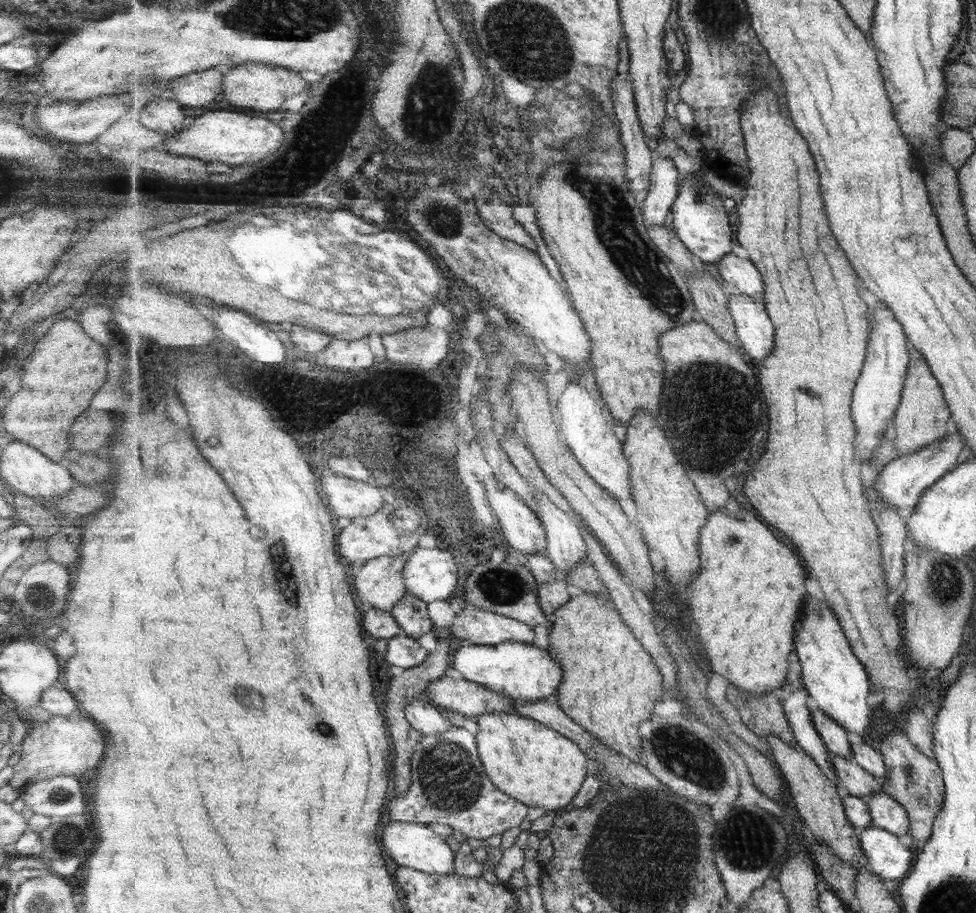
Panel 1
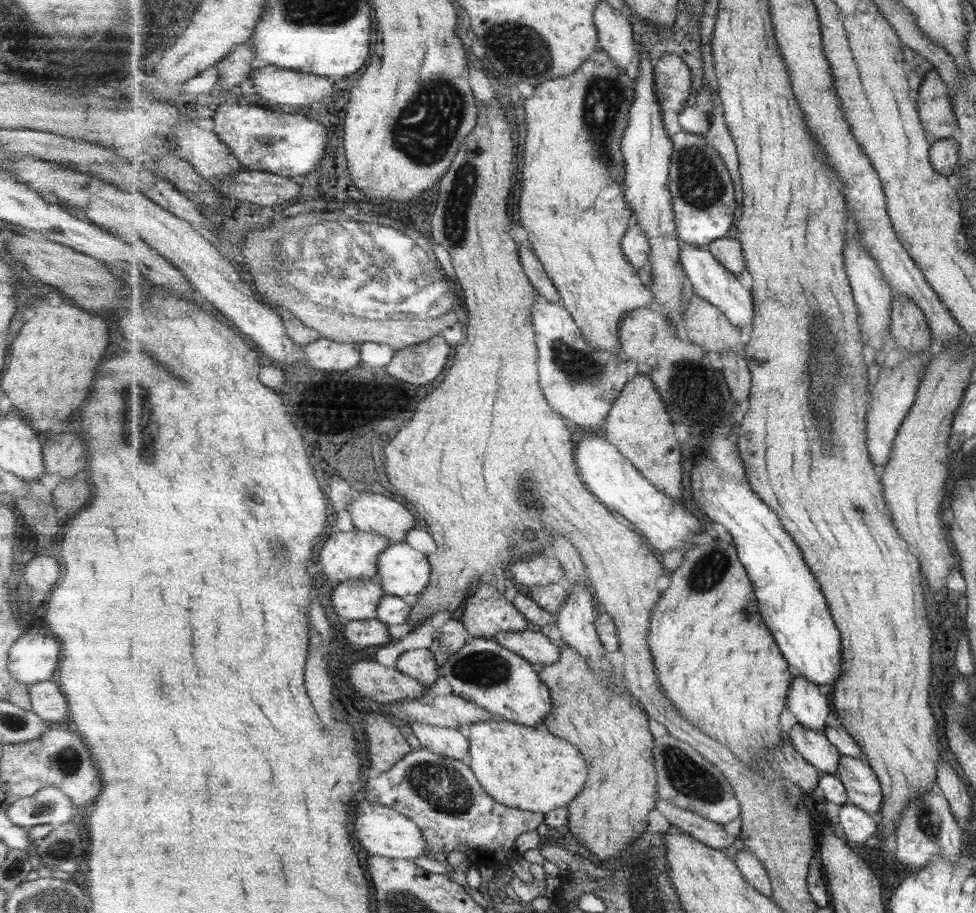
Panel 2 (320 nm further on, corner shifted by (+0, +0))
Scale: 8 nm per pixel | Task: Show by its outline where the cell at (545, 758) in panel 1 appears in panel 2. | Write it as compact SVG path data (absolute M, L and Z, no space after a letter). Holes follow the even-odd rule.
M508 720L480 722L469 725L469 728L469 765L497 802L547 814L569 806L569 802L584 790L590 772L589 762L578 747L553 736L547 728L525 726Z

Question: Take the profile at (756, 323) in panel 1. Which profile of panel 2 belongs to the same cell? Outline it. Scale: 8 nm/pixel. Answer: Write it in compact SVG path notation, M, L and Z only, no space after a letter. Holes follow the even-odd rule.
M684 242L680 252L680 262L683 271L688 275L690 283L694 286L694 291L701 298L717 306L740 329L749 326L749 324L752 325L755 314L753 291L751 292L751 288L743 286L737 280L737 275L733 274L726 266L723 266L723 263L720 263L718 258L715 258L715 255L707 247L701 248L696 244Z

